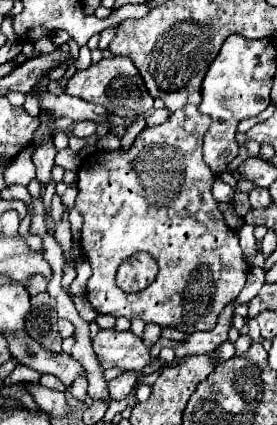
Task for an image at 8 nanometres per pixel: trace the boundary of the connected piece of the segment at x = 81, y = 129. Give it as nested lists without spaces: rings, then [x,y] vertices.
[[[78,122],[74,128],[72,128],[74,136],[78,138],[88,138],[92,134],[96,134],[96,124],[94,122]]]

